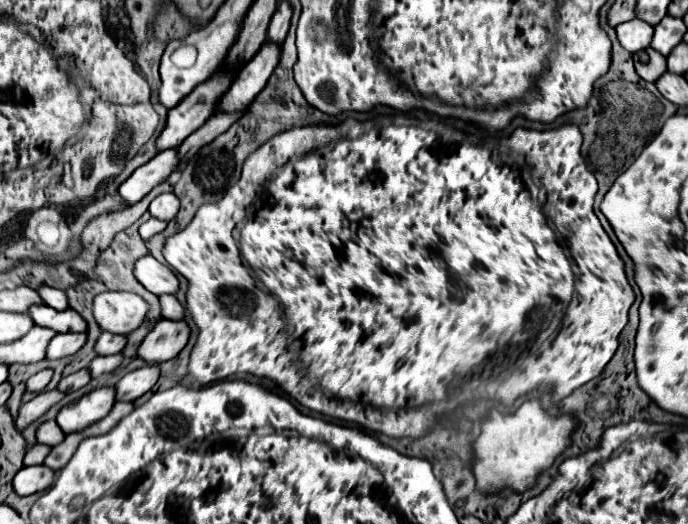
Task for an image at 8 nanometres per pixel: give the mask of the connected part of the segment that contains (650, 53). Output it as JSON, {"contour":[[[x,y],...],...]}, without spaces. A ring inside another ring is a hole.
{"contour":[[[645,48],[637,54],[633,54],[633,60],[635,60],[637,74],[647,82],[655,82],[657,78],[661,78],[667,72],[665,56],[661,56],[653,48]]]}

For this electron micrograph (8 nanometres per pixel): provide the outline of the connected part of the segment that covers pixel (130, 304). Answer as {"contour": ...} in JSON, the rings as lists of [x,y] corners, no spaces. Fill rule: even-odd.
{"contour":[[[101,292],[93,298],[95,322],[113,334],[129,334],[143,322],[147,310],[145,300],[131,292]]]}

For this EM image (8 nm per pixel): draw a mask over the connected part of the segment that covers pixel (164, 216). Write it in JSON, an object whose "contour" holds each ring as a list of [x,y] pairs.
{"contour":[[[161,194],[149,206],[151,216],[165,222],[169,222],[177,214],[177,210],[179,210],[179,200],[175,194]]]}

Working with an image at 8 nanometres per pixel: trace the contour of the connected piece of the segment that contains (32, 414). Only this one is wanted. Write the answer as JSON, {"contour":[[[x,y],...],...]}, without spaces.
{"contour":[[[51,390],[51,392],[41,392],[37,394],[33,400],[29,400],[27,404],[23,404],[19,408],[19,414],[15,418],[15,428],[23,430],[27,428],[33,420],[37,420],[39,416],[43,416],[53,404],[57,404],[65,394],[59,390]]]}

